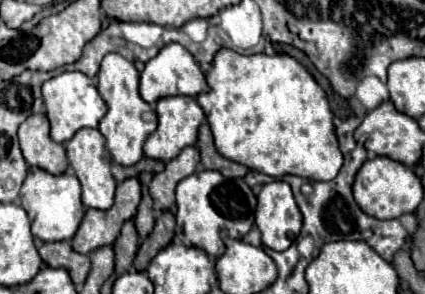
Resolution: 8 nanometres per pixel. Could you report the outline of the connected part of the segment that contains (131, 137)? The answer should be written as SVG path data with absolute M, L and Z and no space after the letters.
M109 53L101 61L101 69L97 73L97 89L109 107L107 115L99 123L99 131L105 137L107 151L111 153L115 163L135 165L143 157L145 139L157 129L155 109L139 95L139 71L131 61L123 59L117 53Z

